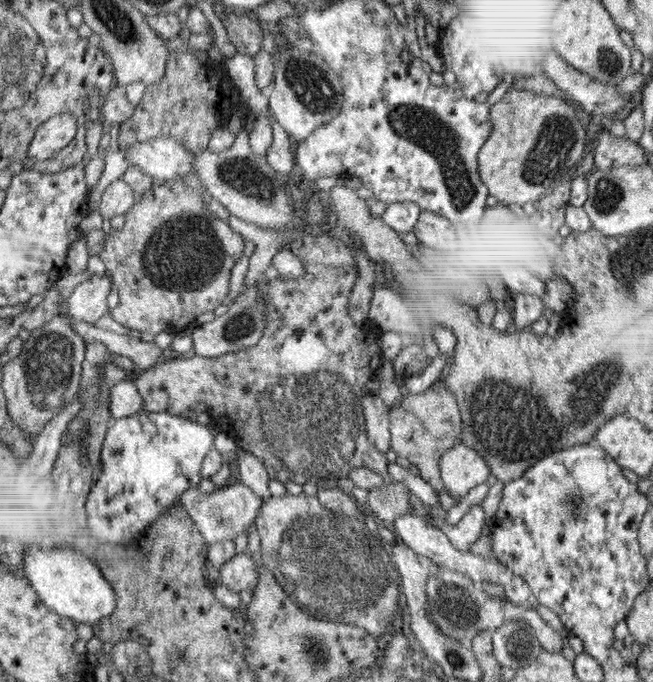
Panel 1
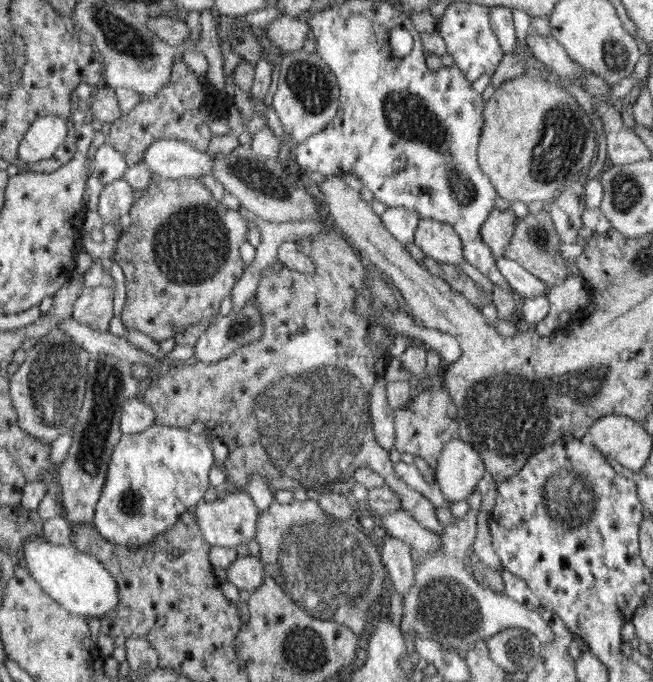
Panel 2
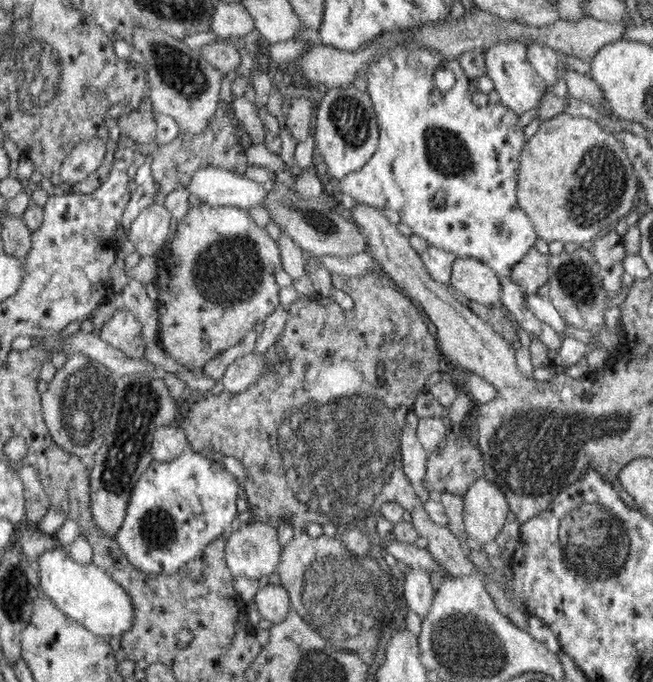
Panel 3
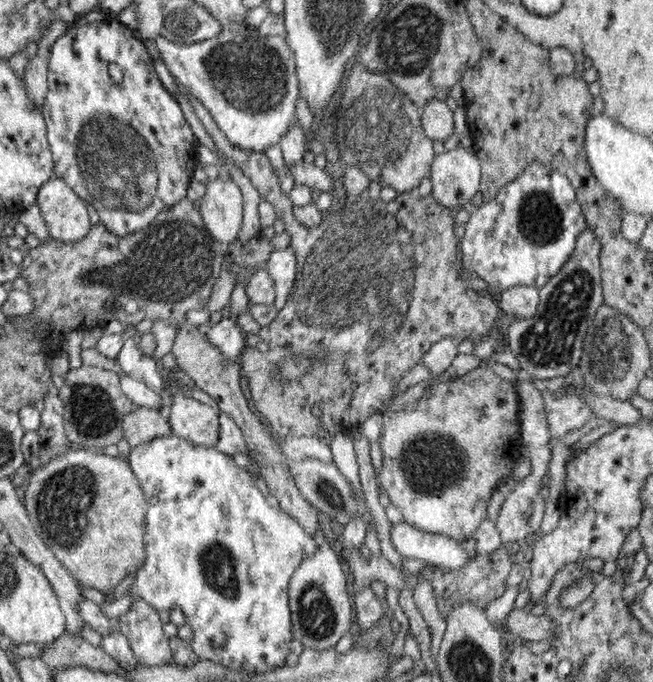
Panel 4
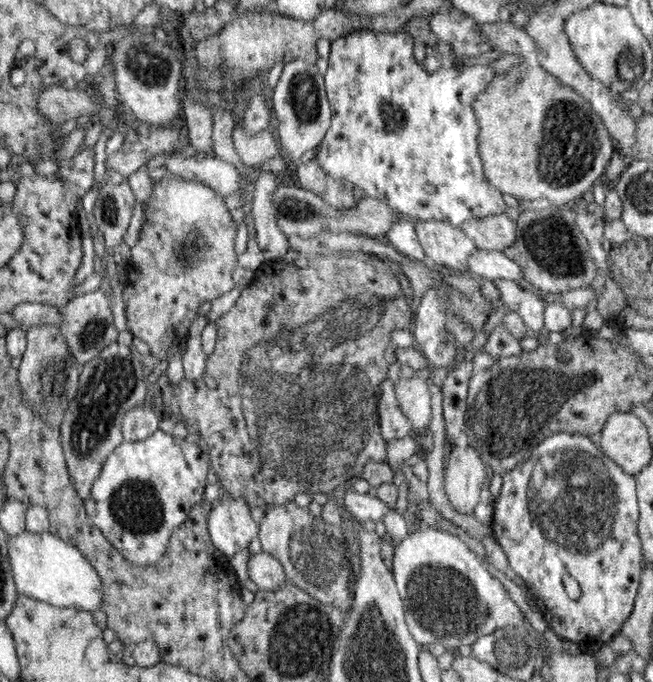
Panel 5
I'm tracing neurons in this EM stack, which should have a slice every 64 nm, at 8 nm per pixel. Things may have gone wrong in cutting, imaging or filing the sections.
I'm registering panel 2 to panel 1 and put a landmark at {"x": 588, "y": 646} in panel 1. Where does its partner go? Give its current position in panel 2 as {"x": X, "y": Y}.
{"x": 594, "y": 647}

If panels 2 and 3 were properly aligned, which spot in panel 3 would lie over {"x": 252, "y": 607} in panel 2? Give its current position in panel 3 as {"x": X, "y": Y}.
{"x": 272, "y": 636}

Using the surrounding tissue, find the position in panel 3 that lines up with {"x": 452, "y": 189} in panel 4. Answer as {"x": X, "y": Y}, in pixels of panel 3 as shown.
{"x": 254, "y": 542}

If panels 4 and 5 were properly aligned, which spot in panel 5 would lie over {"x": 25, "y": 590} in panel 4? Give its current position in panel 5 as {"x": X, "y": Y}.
{"x": 609, "y": 55}

